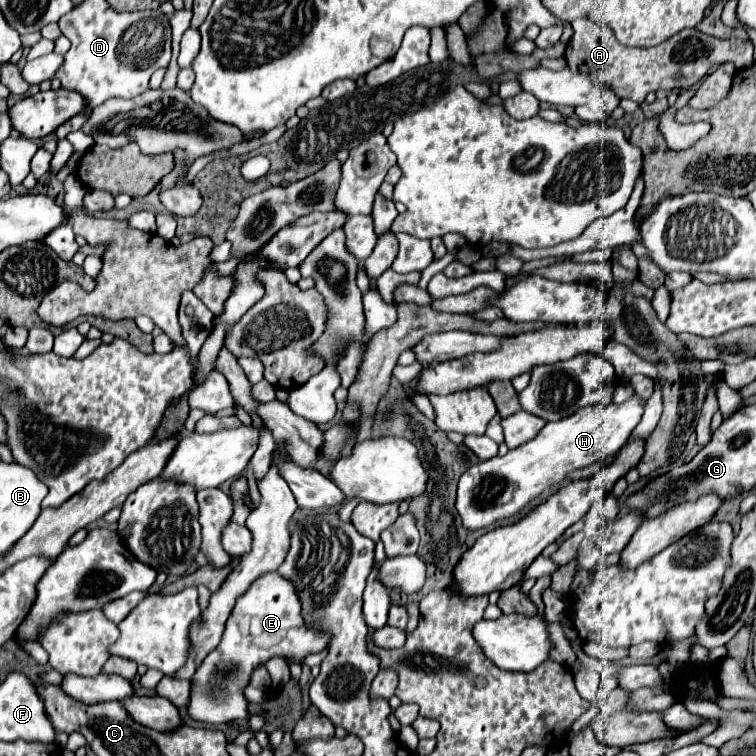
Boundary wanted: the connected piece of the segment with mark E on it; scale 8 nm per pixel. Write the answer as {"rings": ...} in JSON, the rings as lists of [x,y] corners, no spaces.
{"rings":[[[264,573],[262,577],[258,577],[250,589],[244,593],[244,597],[240,597],[226,621],[226,631],[222,635],[222,641],[218,643],[218,647],[208,653],[208,657],[202,661],[202,665],[198,667],[196,675],[194,675],[194,685],[192,685],[192,693],[190,693],[190,703],[188,703],[188,713],[192,715],[192,719],[204,721],[204,723],[228,723],[234,719],[242,719],[246,717],[246,707],[248,701],[244,699],[244,687],[250,681],[250,673],[256,665],[266,663],[270,657],[278,655],[278,657],[294,657],[298,661],[302,661],[302,657],[306,653],[316,653],[320,649],[324,649],[328,645],[326,637],[320,637],[316,631],[306,629],[304,619],[300,615],[300,601],[298,595],[294,591],[294,585],[280,577],[278,573]]]}

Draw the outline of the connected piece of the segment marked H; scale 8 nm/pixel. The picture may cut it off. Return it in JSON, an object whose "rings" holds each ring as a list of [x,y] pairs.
{"rings":[[[638,395],[622,405],[588,405],[570,417],[548,423],[534,439],[510,449],[506,455],[496,455],[472,465],[458,483],[456,509],[460,509],[462,525],[476,531],[486,529],[500,519],[514,517],[516,513],[526,511],[546,489],[566,481],[572,471],[618,453],[630,431],[638,425],[642,411],[644,401]]]}

